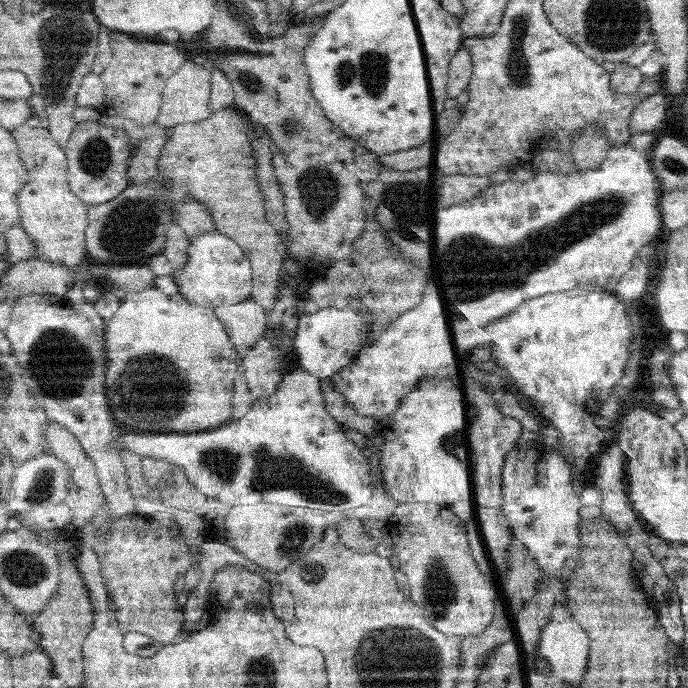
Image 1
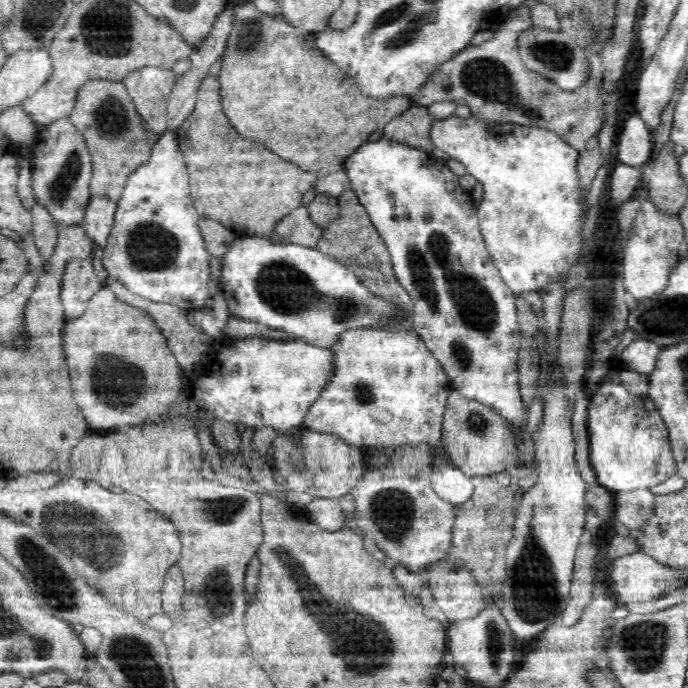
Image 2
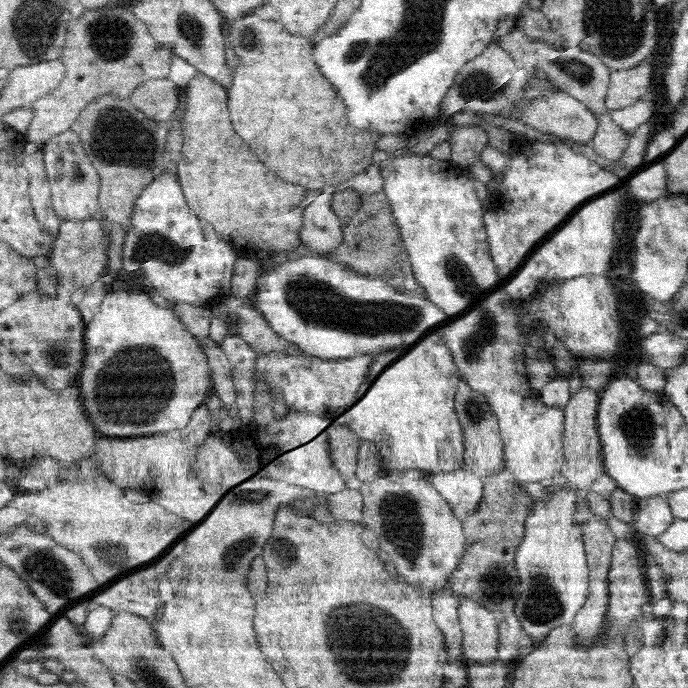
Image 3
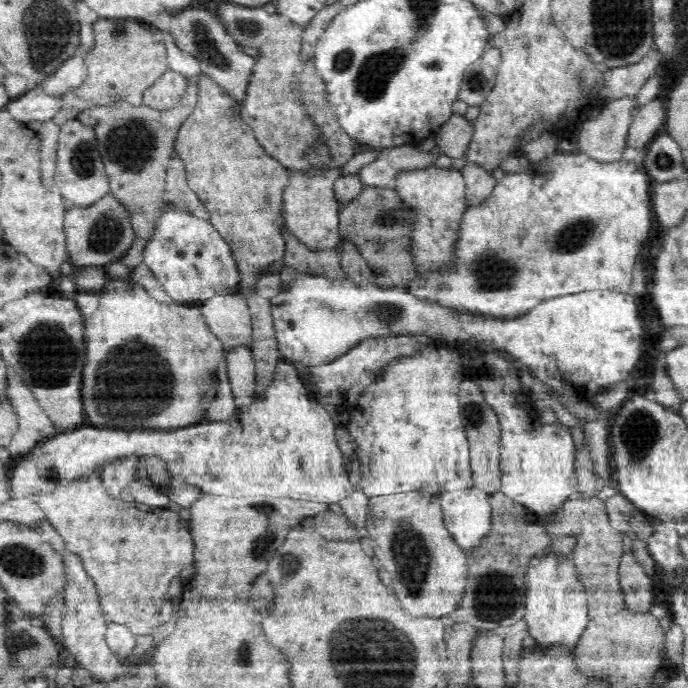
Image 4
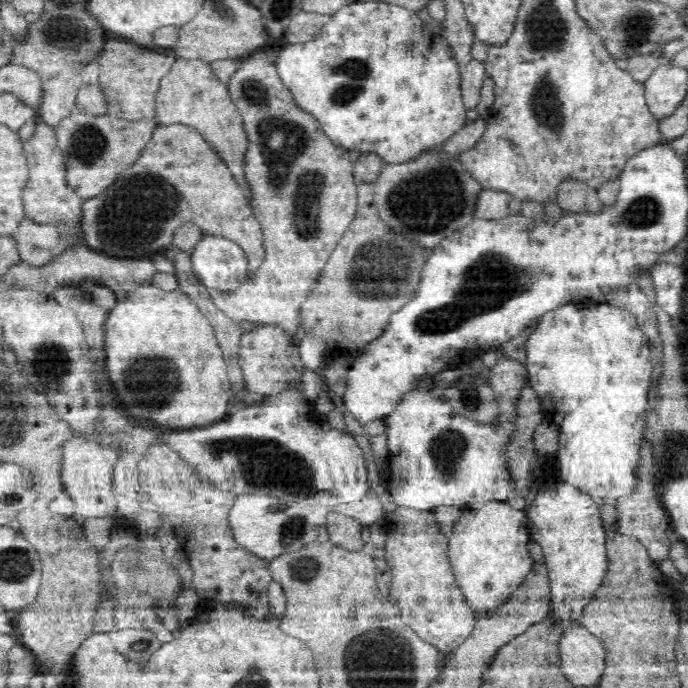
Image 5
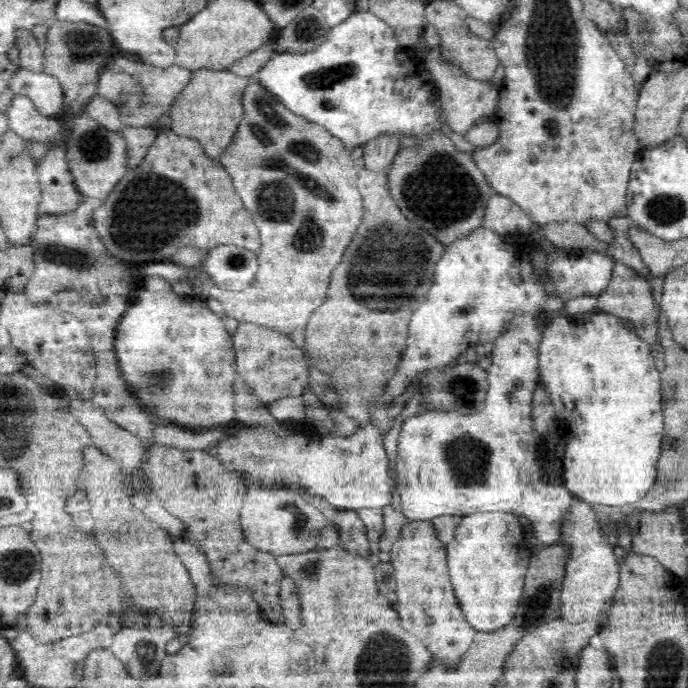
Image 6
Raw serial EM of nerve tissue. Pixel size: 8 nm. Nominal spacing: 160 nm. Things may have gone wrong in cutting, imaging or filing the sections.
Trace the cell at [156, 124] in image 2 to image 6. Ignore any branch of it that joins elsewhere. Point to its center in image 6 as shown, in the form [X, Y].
[210, 112]

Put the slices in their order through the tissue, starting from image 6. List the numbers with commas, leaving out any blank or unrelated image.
6, 5, 1, 4, 3, 2

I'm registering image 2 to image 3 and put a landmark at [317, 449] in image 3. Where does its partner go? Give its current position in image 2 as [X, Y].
[314, 457]

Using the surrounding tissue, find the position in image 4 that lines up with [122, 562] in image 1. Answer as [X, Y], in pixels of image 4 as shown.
[111, 556]

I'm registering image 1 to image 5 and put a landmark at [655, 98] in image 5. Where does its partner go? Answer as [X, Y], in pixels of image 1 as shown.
[641, 92]

